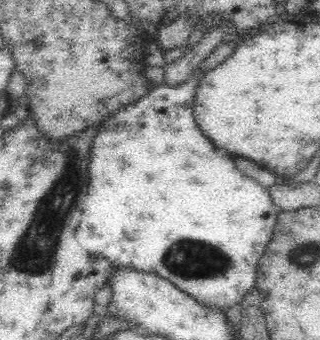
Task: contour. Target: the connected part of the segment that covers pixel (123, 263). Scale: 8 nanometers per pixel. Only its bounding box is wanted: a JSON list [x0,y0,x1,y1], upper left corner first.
[77,62,279,314]

